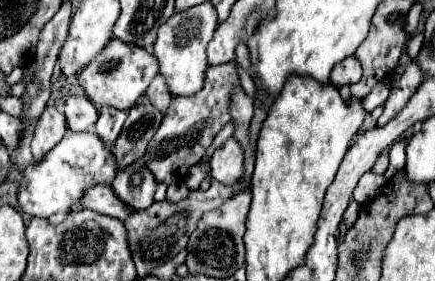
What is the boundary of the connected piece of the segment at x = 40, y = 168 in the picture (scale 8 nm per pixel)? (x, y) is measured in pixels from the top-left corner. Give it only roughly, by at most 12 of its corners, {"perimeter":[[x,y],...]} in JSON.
{"perimeter":[[67,133],[19,181],[33,217],[67,213],[111,185],[117,163],[93,133]]}

